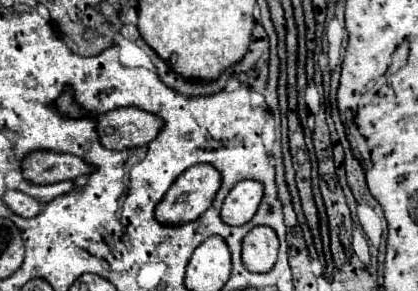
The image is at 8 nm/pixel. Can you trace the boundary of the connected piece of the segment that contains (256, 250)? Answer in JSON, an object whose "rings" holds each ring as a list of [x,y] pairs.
{"rings":[[[253,227],[243,239],[243,265],[253,273],[267,273],[277,261],[279,241],[271,227]]]}

